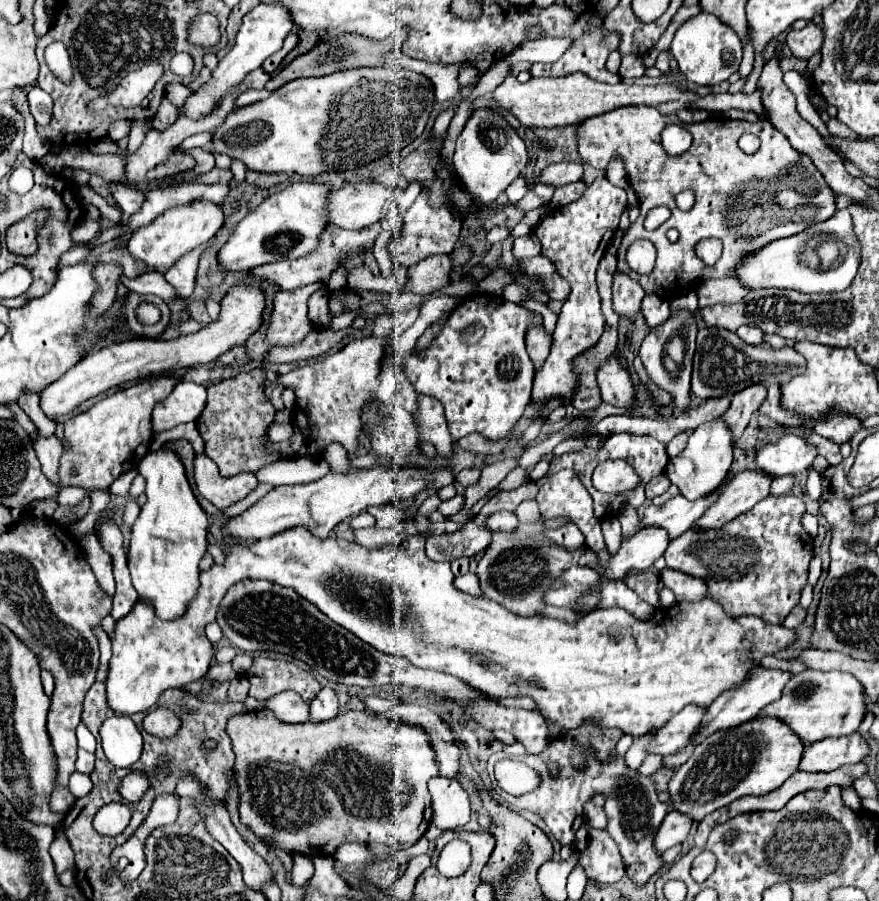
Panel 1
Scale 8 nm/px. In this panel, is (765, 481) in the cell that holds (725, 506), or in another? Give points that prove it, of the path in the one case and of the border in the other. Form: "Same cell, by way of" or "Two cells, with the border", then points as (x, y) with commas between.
Same cell, by way of (738, 494), (761, 480)

